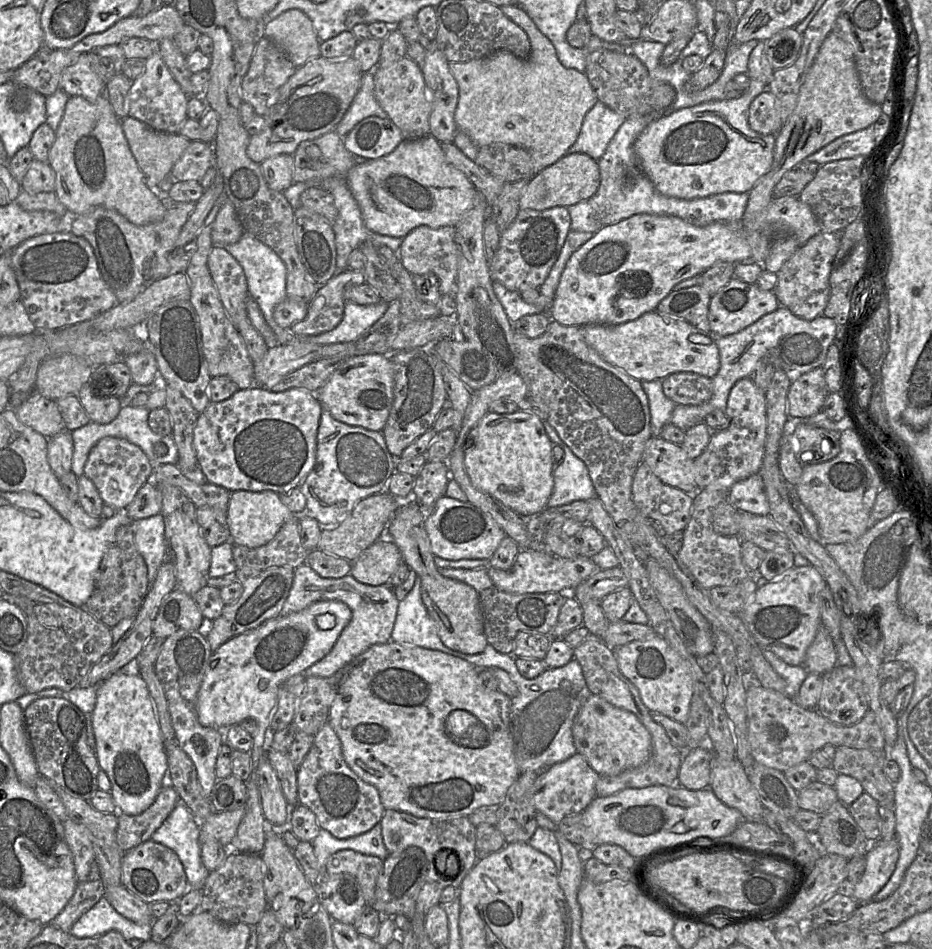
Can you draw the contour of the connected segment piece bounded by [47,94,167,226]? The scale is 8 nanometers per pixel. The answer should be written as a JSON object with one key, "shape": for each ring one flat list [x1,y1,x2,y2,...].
{"shape":[[106,94,90,102,81,96,69,96,61,122,55,132,55,141,47,163,55,173,55,193,59,201,72,216,87,213,95,207,114,210,131,223,142,226,162,220,167,202,163,196,149,186,145,174,140,170,122,129,122,119,114,112]]}

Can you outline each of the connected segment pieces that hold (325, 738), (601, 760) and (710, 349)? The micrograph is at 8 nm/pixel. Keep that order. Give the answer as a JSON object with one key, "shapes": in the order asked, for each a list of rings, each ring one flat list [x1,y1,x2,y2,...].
{"shapes":[[[328,722,315,735,308,754,297,769,297,786,299,804,308,807,316,815,319,826,338,839,347,839,371,830,381,821,386,810,377,788,362,780,345,761,341,741]],[[591,694,577,713,572,735,577,752,582,754,591,768,600,776,616,776,625,770,644,764,652,751,652,737,637,716,627,710,617,708,598,695]],[[656,310,619,325,585,325,582,333,587,345,606,362,641,382,663,380,678,372,713,378,720,368,719,349,712,333,703,333,683,319]]]}

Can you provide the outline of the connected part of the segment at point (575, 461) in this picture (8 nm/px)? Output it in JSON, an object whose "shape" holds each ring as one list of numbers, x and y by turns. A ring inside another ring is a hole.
{"shape":[[542,421,550,441,563,450,563,458,553,470,553,490,547,507,558,507,573,501,596,497,596,491,585,463,575,456,560,439,553,427]]}

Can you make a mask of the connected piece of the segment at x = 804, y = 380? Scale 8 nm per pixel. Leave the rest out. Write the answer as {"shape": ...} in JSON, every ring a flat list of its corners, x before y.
{"shape":[[822,367,801,375,788,391,788,415,792,421,802,421,822,408,829,391]]}

